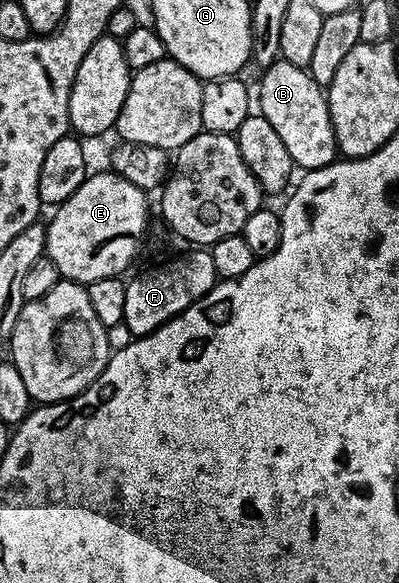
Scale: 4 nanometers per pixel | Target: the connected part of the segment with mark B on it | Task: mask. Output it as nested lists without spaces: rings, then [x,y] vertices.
[[[282,59],[262,70],[263,78],[257,89],[257,109],[269,124],[281,143],[289,150],[292,166],[300,170],[310,171],[320,169],[336,160],[335,132],[327,106],[327,94],[324,86],[318,85],[304,66],[294,65]]]

